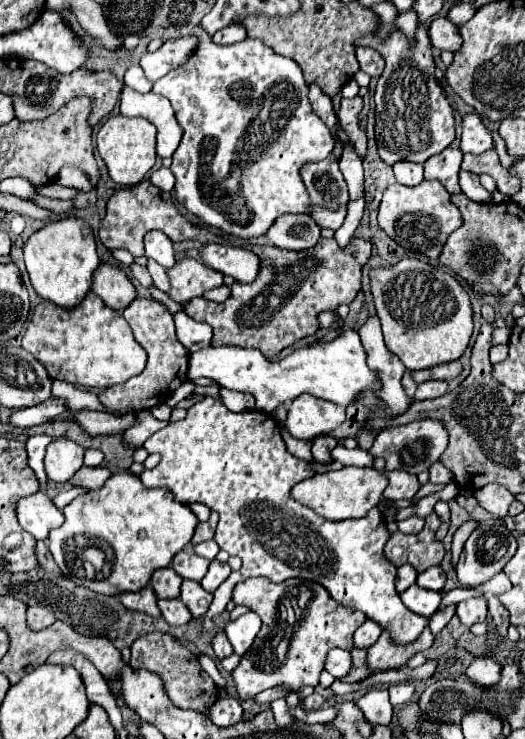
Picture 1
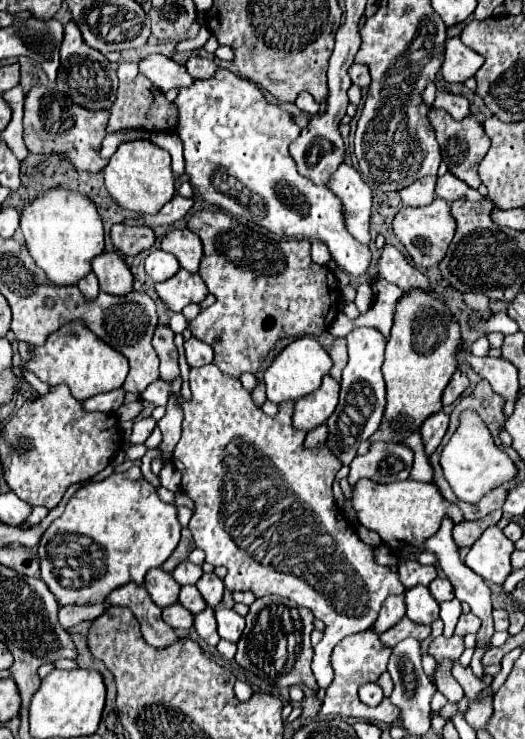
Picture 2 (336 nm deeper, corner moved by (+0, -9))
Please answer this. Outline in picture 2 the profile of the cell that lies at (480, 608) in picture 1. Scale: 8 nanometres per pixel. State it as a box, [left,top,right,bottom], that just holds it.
[456,613,480,635]

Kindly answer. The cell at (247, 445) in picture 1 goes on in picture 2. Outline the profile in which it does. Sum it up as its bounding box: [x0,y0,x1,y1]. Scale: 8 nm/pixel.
[174,365,404,689]

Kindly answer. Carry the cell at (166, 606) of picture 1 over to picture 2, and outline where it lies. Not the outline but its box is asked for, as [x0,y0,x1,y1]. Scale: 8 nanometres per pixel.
[162,603,192,629]

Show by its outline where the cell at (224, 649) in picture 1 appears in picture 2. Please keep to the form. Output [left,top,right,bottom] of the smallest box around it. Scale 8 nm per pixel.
[194,607,220,647]

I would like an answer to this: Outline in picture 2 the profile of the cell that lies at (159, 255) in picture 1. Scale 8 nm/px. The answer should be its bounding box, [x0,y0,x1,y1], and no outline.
[146,249,180,283]

